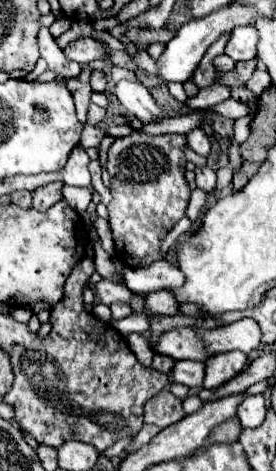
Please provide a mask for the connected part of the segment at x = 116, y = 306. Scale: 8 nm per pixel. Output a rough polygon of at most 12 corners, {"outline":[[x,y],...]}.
{"outline":[[112,302],[112,318],[126,318],[132,312],[126,302]]}

